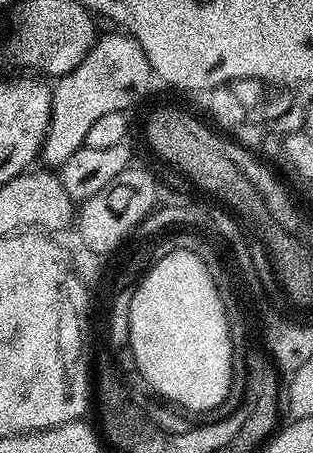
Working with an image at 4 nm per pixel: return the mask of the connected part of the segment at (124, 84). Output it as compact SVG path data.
M113 31L97 38L84 63L52 85L52 115L42 144L40 161L46 167L60 167L86 143L88 131L96 119L111 111L126 113L150 89L152 74L148 55L135 37L125 31Z

